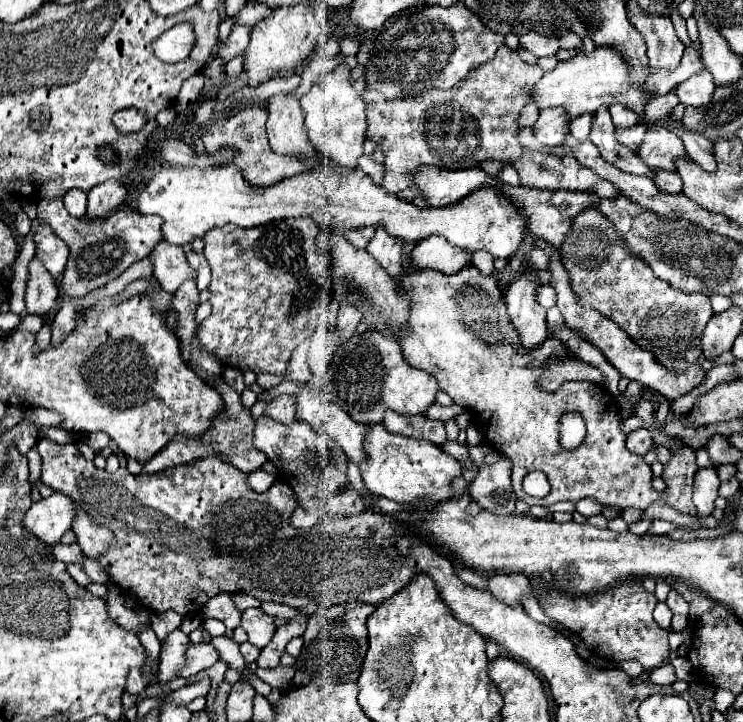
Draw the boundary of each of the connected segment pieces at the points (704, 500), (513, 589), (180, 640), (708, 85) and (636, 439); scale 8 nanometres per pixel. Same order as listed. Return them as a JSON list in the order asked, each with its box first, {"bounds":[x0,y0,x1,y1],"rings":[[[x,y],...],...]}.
[{"bounds":[694,469,718,519],"rings":[[[700,469],[694,479],[694,505],[698,509],[700,519],[706,519],[712,515],[716,497],[718,497],[716,469]]]},{"bounds":[488,575,534,605],"rings":[[[490,575],[488,591],[508,605],[520,603],[520,595],[524,593],[534,593],[526,575]]]},{"bounds":[158,631,190,685],"rings":[[[172,631],[172,635],[166,635],[166,643],[162,643],[162,653],[160,653],[160,671],[158,671],[158,679],[160,685],[168,683],[170,679],[174,679],[178,675],[178,671],[184,665],[184,653],[188,647],[190,639],[186,633]]]},{"bounds":[676,71,716,107],"rings":[[[700,71],[692,75],[688,81],[680,83],[676,87],[676,95],[680,97],[682,105],[692,105],[692,107],[702,107],[704,103],[710,103],[712,93],[716,85],[712,81],[712,75],[708,71]]]},{"bounds":[628,429,654,455],"rings":[[[636,429],[636,431],[632,431],[628,435],[628,449],[632,453],[636,453],[636,455],[648,453],[650,447],[652,447],[652,443],[654,441],[652,441],[652,437],[650,437],[650,433],[646,429]]]}]

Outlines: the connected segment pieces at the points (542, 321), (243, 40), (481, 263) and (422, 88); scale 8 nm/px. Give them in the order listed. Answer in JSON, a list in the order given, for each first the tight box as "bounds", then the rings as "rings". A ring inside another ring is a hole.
[{"bounds":[506,269,548,351],"rings":[[[526,269],[506,291],[508,317],[528,351],[540,347],[548,337],[546,309],[536,303],[536,289],[540,285],[534,281],[534,275],[536,271]]]},{"bounds":[218,25,250,63],"rings":[[[236,25],[232,29],[232,35],[228,37],[228,41],[224,43],[224,49],[218,51],[218,57],[224,63],[228,63],[230,59],[242,55],[244,49],[246,49],[246,45],[248,45],[248,39],[250,39],[248,35],[250,35],[250,27],[248,25]]]},{"bounds":[470,251,494,275],"rings":[[[476,251],[472,253],[472,261],[470,261],[472,267],[476,267],[482,275],[492,275],[494,273],[494,257],[488,253],[488,251]]]},{"bounds":[364,3,504,99],"rings":[[[454,3],[450,7],[424,7],[418,13],[398,17],[376,35],[368,63],[364,65],[366,85],[380,91],[386,99],[406,99],[410,95],[422,95],[430,89],[452,89],[472,69],[490,61],[502,45],[504,37],[492,33],[464,3]]]}]

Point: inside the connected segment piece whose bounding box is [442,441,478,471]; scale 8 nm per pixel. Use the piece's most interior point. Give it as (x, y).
(457, 451)

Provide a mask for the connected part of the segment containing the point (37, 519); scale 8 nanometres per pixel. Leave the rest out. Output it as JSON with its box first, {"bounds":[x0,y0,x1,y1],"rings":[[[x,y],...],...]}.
{"bounds":[24,493,76,545],"rings":[[[54,493],[48,499],[32,503],[24,517],[24,529],[46,545],[60,543],[60,537],[72,527],[76,509],[70,497]]]}

